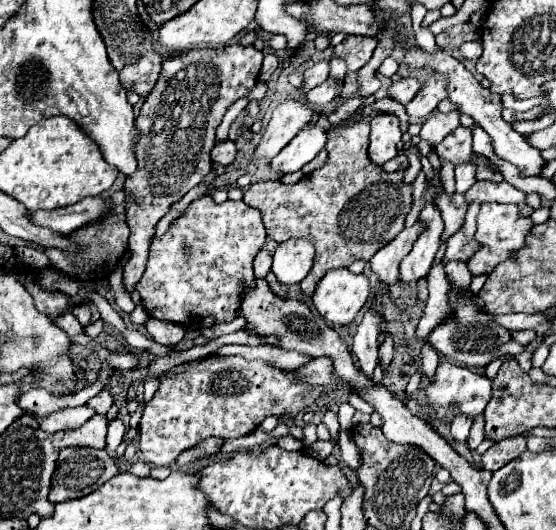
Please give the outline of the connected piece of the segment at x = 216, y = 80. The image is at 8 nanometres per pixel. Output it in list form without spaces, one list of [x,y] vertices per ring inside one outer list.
[[[226,44],[222,48],[194,48],[190,52],[164,58],[160,78],[136,118],[138,142],[134,146],[134,154],[138,166],[136,172],[124,180],[124,190],[128,194],[126,218],[132,234],[128,238],[132,258],[126,262],[122,278],[128,294],[134,292],[144,274],[150,252],[148,248],[158,220],[210,172],[210,152],[214,148],[216,128],[222,122],[226,108],[246,96],[258,82],[262,56],[264,54],[254,46]]]

